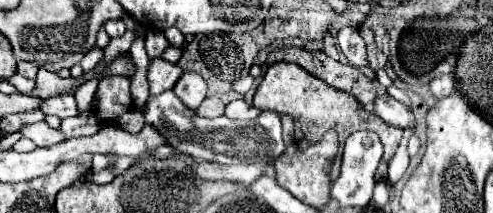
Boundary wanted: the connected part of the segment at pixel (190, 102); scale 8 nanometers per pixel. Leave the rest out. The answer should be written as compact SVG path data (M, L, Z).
M183 73L181 79L175 85L175 95L181 99L181 103L189 109L197 109L201 105L201 101L205 99L207 93L207 83L203 81L203 77L199 73Z

